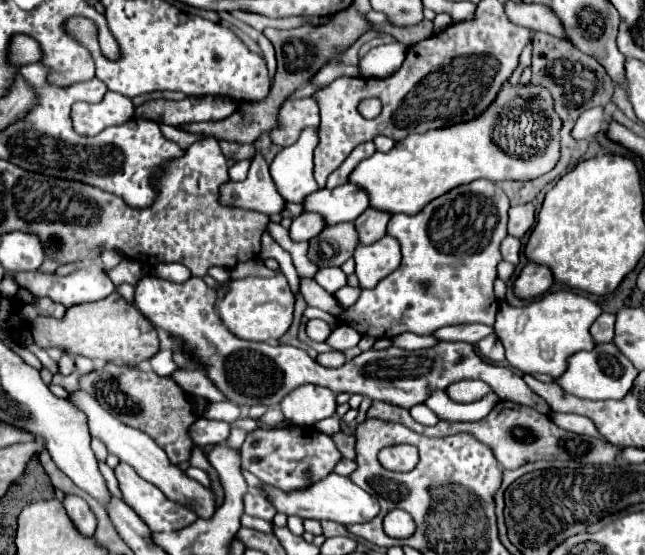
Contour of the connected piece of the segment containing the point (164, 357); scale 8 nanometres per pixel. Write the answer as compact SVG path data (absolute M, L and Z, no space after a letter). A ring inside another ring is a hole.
M162 348L158 354L152 356L152 370L158 376L170 376L172 372L178 370L178 364L174 362L174 356L172 356L170 348Z

